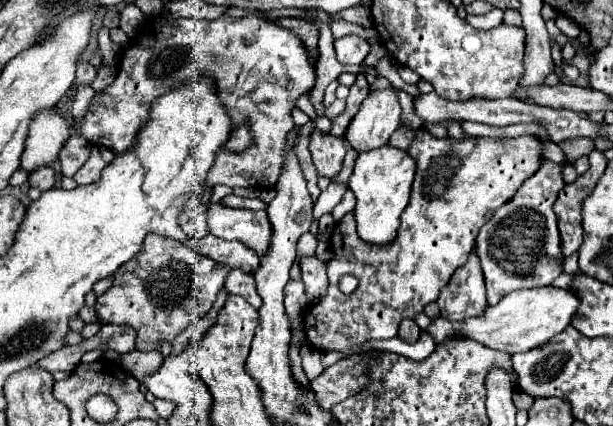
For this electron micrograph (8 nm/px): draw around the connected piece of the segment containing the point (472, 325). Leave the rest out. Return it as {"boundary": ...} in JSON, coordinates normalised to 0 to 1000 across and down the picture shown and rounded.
{"boundary":[[[868,676],[868,681],[842,681],[838,690],[825,690],[819,709],[809,718],[796,718],[786,742],[760,746],[754,756],[731,751],[724,742],[711,742],[701,765],[692,775],[708,793],[711,808],[721,808],[728,793],[767,793],[786,803],[796,817],[809,817],[829,831],[858,826],[871,812],[891,808],[900,789],[914,784],[927,761],[936,732],[943,728],[943,700],[930,681],[917,676]]]}

